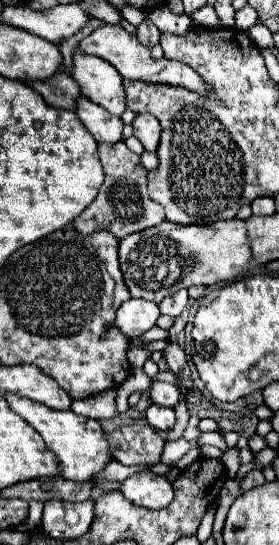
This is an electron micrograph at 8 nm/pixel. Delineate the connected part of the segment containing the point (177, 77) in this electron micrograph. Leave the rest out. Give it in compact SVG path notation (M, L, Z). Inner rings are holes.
M109 23L101 25L99 29L95 29L89 37L85 37L79 43L79 49L83 53L97 55L97 57L109 61L121 73L123 79L135 79L135 81L145 81L145 83L167 83L173 87L187 87L191 91L199 91L199 95L211 95L211 87L207 83L203 83L203 79L191 67L187 67L179 61L167 59L167 57L153 59L151 49L141 45L137 41L137 37L127 33L121 25L109 25Z

